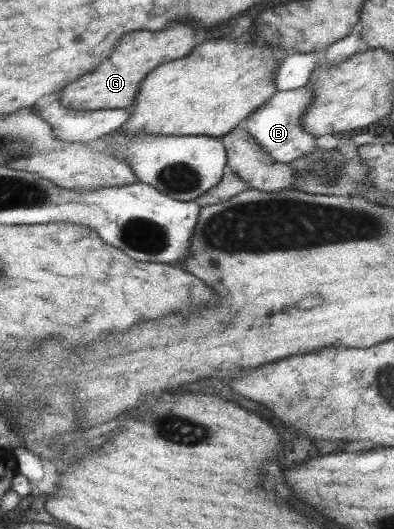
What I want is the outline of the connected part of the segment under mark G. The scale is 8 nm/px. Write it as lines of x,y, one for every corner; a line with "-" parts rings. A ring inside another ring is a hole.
174,26
172,30
148,32
136,30
126,34
114,48
112,56
104,59
94,70
89,71
74,82
69,82
60,90
58,102
64,108
81,111
131,108
140,83
160,63
173,61
189,54
196,40
188,26
-
158,38
158,40
156,40

